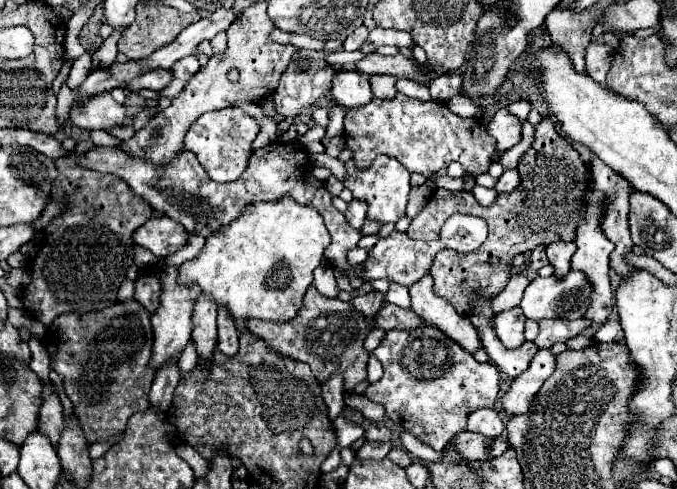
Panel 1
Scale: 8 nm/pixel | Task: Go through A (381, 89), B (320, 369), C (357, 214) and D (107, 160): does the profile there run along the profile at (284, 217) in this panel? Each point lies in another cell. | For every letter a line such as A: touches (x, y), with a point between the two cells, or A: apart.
A: apart
B: touches (285, 320)
C: apart
D: touches (280, 198)

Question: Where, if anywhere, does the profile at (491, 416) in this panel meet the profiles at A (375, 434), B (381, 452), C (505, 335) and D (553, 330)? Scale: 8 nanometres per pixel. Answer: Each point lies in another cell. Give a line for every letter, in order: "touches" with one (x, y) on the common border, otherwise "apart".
A: apart
B: apart
C: apart
D: apart

